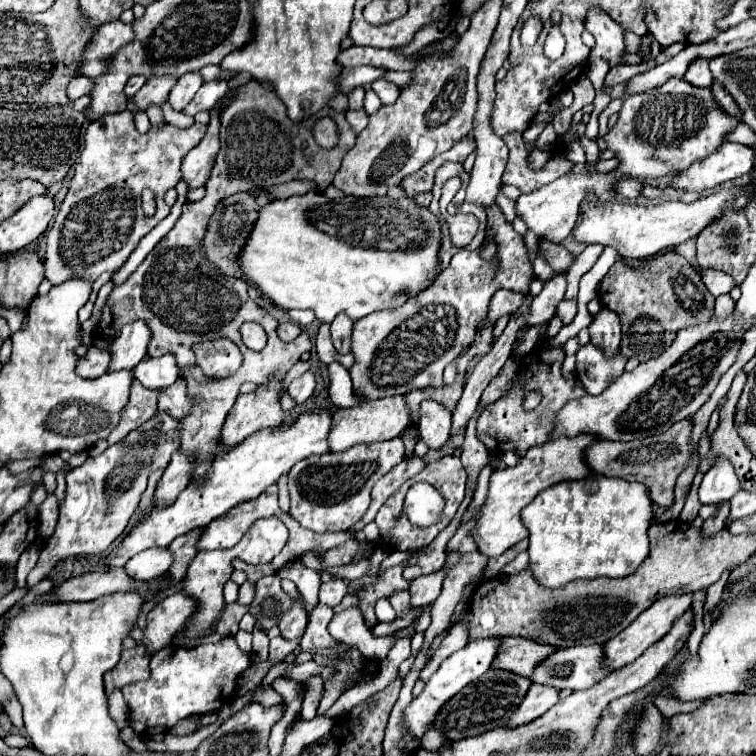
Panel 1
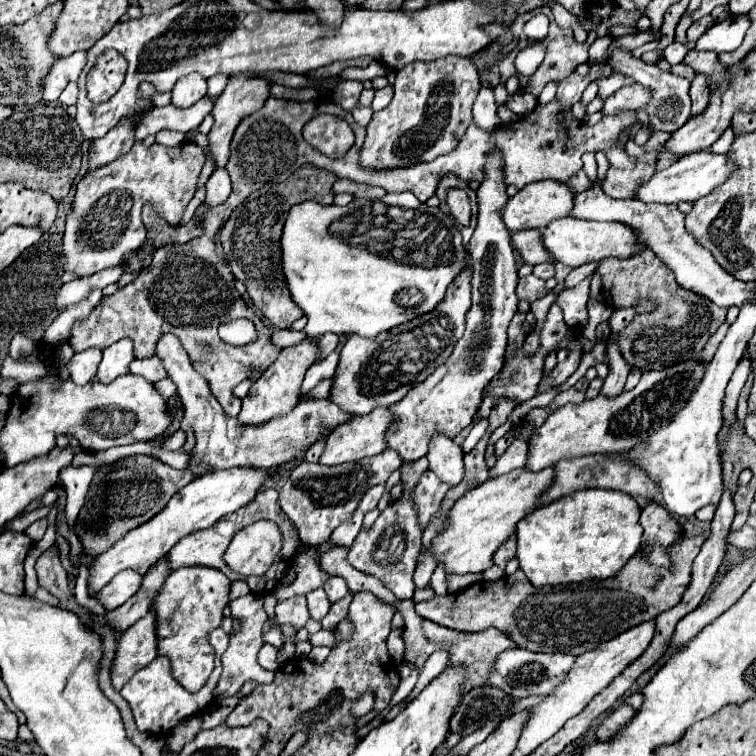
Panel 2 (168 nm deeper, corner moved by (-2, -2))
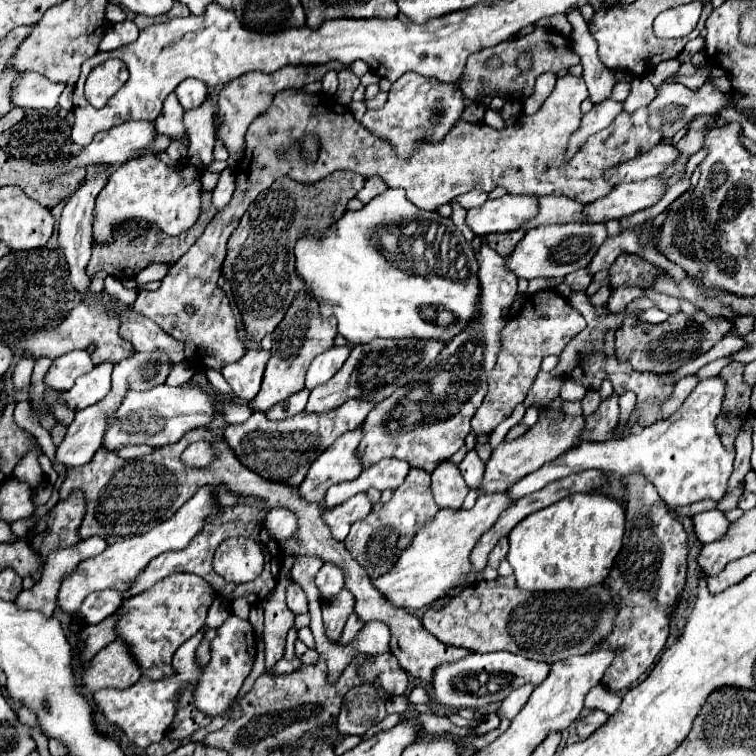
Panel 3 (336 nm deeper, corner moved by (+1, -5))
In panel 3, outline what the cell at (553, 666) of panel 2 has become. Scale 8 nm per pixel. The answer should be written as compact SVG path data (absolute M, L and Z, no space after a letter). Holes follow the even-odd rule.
M493 651L487 655L467 655L457 663L445 663L437 667L433 677L433 699L445 707L461 709L473 707L481 709L489 703L503 701L509 691L531 683L537 687L547 675L551 667L547 663L539 663L533 659L523 659L521 655L511 655L509 651Z

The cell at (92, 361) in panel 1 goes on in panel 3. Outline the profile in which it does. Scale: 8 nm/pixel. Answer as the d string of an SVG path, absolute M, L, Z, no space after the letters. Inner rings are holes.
M71 351L67 355L61 355L53 361L45 375L45 385L51 389L71 389L75 385L75 379L85 375L93 369L91 355L87 351Z

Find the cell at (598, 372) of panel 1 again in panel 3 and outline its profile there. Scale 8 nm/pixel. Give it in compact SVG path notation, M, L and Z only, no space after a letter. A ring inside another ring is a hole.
M587 391L587 395L583 397L581 403L583 403L583 415L591 415L599 407L601 397L599 397L597 391Z

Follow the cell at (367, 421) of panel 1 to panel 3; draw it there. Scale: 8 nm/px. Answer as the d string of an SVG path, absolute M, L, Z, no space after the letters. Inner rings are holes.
M363 425L335 439L335 443L327 447L327 451L323 451L323 455L319 455L319 459L315 459L315 463L309 467L309 473L299 485L301 497L313 503L321 503L327 487L355 479L363 471L363 465L357 457L357 447L361 439Z

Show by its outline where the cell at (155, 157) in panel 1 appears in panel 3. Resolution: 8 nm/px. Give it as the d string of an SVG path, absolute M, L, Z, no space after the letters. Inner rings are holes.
M141 155L119 165L113 169L109 183L97 195L93 243L107 243L107 239L111 239L111 231L115 231L115 227L127 219L145 219L167 235L181 235L199 219L201 175L203 171L191 165L187 159L169 167L153 155Z

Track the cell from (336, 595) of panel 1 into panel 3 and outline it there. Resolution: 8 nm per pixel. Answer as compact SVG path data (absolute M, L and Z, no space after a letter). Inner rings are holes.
M325 563L319 569L319 573L315 577L315 583L317 583L317 589L321 591L321 595L327 599L327 597L335 597L343 589L345 577L343 577L339 567L335 567L331 563Z

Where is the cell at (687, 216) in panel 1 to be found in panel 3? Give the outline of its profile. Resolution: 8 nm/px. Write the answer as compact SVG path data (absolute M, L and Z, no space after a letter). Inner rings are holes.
M565 223L565 225L543 225L525 233L517 249L507 257L507 267L525 279L533 277L565 277L577 269L583 269L595 257L595 251L607 239L603 223Z

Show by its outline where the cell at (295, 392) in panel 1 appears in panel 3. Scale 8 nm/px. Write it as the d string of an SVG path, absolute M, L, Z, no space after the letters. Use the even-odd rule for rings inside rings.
M343 345L343 347L331 347L329 351L317 355L317 359L313 359L313 363L309 365L305 387L315 389L317 385L329 381L345 363L345 359L349 357L349 351L351 351L351 345Z

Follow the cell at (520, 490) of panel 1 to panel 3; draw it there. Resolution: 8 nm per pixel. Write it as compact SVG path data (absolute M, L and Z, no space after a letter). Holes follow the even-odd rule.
M505 493L495 495L479 495L473 509L447 511L441 509L431 523L417 531L413 543L403 551L395 567L383 577L375 579L373 585L397 607L421 609L431 605L435 599L447 595L455 589L463 579L467 579L467 571L471 571L471 551L485 531L489 531L505 507L511 507L513 501Z

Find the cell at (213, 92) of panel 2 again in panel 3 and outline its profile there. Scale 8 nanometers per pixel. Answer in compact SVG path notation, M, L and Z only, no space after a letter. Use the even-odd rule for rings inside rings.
M208 96L201 107L185 111L183 114L183 123L185 125L187 135L191 139L189 143L189 163L205 169L211 161L213 161L213 145L215 145L215 131L214 131L214 106L211 97Z

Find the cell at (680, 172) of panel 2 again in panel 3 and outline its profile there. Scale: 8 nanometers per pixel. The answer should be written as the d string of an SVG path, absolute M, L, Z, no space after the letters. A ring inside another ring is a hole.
M685 171L675 173L671 177L657 175L655 179L645 179L643 183L621 183L615 185L615 189L609 193L609 197L597 199L595 203L589 203L585 207L585 215L589 223L603 223L607 219L621 219L623 215L633 215L639 209L651 207L665 191L687 177Z

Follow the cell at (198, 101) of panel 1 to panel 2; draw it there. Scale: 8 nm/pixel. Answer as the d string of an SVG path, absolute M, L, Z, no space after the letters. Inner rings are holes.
M202 98L190 108L176 108L174 104L164 108L152 108L146 112L138 124L134 124L134 142L142 142L146 136L156 136L160 130L190 132L200 126L200 122L210 114L214 100Z

